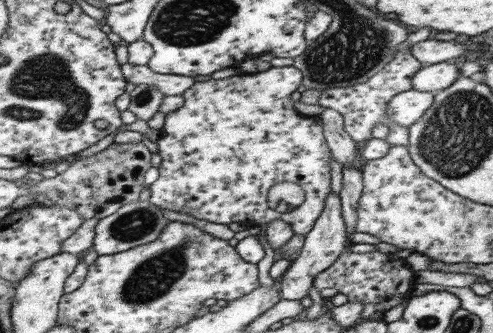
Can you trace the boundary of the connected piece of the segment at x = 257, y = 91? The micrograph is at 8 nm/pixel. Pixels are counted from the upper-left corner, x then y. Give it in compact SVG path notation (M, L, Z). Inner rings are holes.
M288 66L285 68L270 67L264 72L257 72L255 74L235 75L224 79L209 79L206 82L198 82L192 86L190 91L187 91L184 95L186 98L186 105L174 112L167 114L167 120L165 128L162 131L162 135L156 142L158 144L159 154L161 155L162 162L158 167L159 178L151 185L152 197L149 202L163 209L174 210L176 212L186 212L200 220L216 222L216 224L232 224L232 222L238 222L244 225L257 226L260 224L270 224L272 220L284 220L288 222L292 228L294 228L295 234L302 234L307 236L314 228L318 218L322 216L327 201L332 193L332 158L333 154L329 147L328 141L325 136L325 126L315 120L306 120L304 115L300 112L296 112L294 108L294 102L292 102L292 94L303 85L303 79L305 74L301 69L296 66ZM281 182L295 182L300 184L306 192L305 204L298 207L292 212L284 212L274 210L269 206L269 193L272 187Z

